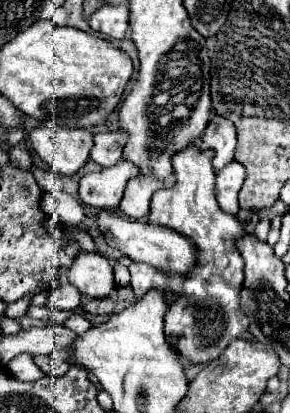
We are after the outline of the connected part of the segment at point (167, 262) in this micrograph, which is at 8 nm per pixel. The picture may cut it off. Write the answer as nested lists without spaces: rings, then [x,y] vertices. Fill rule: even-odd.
[[[108,209],[98,211],[96,223],[98,223],[98,229],[100,229],[104,241],[110,247],[128,255],[132,261],[148,263],[156,269],[176,271],[176,273],[188,273],[188,269],[192,269],[194,263],[196,263],[194,245],[184,235],[178,235],[176,231],[170,231],[170,229],[164,229],[164,227],[158,227],[158,225],[150,225],[150,223],[130,221],[130,219],[116,215],[114,211],[108,211]]]

